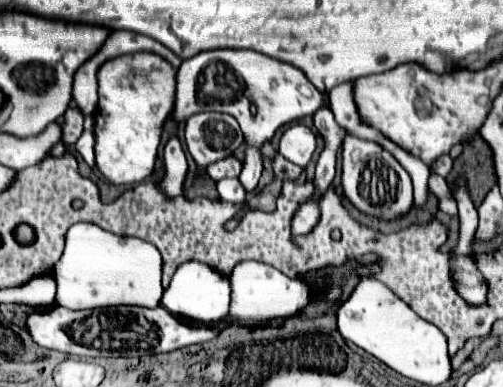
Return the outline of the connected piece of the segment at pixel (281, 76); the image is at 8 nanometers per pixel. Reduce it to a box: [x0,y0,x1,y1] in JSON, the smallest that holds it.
[173,49,325,193]

